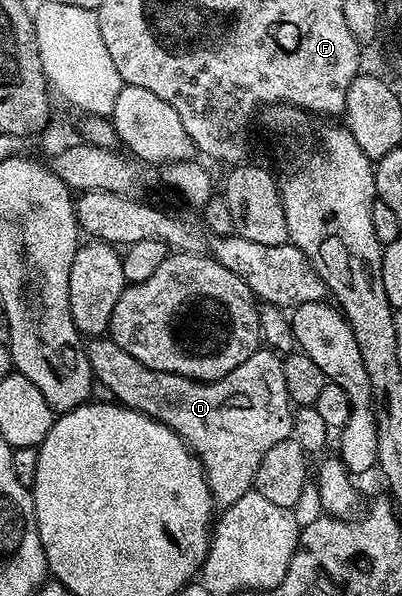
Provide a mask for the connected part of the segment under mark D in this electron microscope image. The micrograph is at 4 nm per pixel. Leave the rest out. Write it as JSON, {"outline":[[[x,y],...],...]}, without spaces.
{"outline":[[[108,338],[90,339],[84,350],[89,355],[94,381],[113,392],[116,403],[163,422],[163,426],[179,434],[203,466],[214,505],[222,509],[254,489],[255,470],[259,470],[263,454],[275,442],[292,437],[295,405],[287,394],[282,357],[276,351],[252,352],[247,362],[235,366],[231,374],[210,382],[151,370],[151,366],[143,366]]]}

